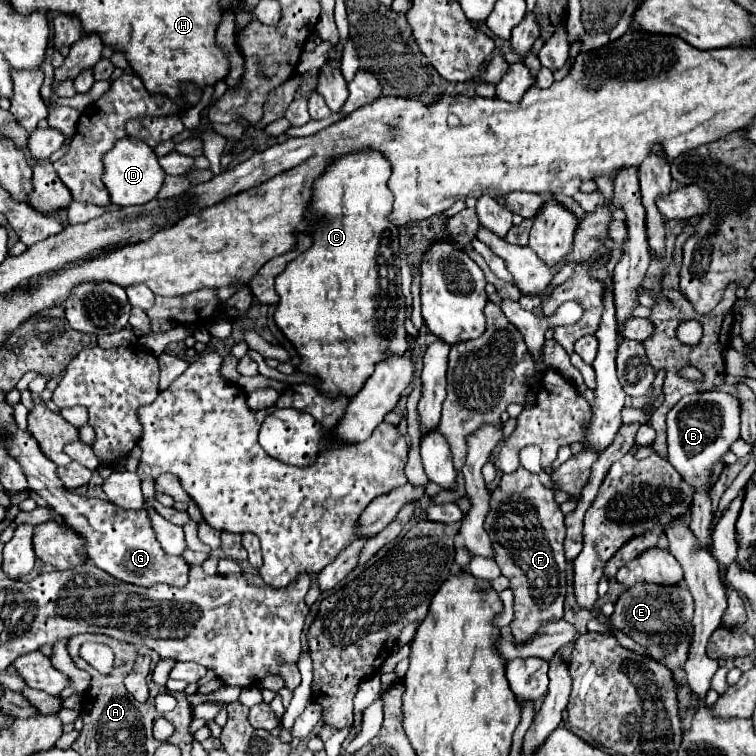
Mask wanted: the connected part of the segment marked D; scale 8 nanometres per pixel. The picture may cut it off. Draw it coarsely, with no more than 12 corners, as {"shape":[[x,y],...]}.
{"shape":[[124,137],[102,155],[102,183],[122,207],[154,199],[164,171]]}

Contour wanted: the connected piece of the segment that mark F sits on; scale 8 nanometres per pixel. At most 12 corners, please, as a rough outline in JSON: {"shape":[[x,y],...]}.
{"shape":[[504,473],[484,529],[514,593],[512,635],[562,619],[564,515]]}

